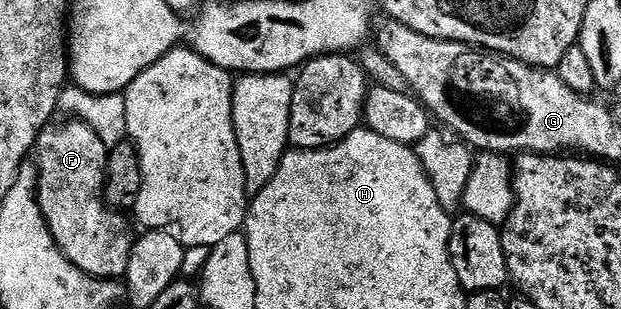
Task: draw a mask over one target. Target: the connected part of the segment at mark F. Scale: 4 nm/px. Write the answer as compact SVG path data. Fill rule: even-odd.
M67 120L64 126L55 125L51 124L40 130L39 140L33 151L33 162L37 167L37 201L49 232L60 252L81 272L94 278L122 279L129 266L133 235L131 236L130 224L123 219L126 217L120 211L112 210L103 201L109 147L84 122Z

